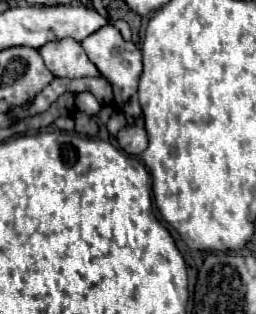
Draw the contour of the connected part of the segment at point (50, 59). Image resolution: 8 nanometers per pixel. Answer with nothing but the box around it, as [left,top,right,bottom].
[39,38,101,78]

